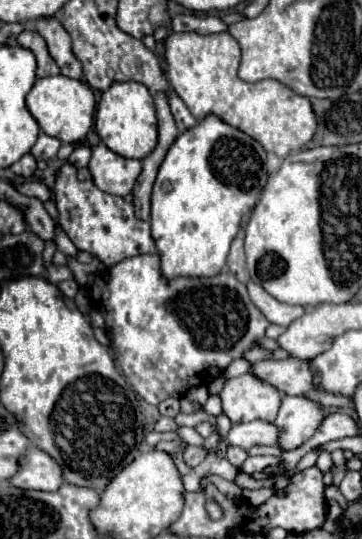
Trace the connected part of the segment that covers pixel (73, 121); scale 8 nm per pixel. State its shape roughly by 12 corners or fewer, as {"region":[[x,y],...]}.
{"region":[[38,79],[26,105],[62,143],[84,139],[96,99],[84,81]]}

